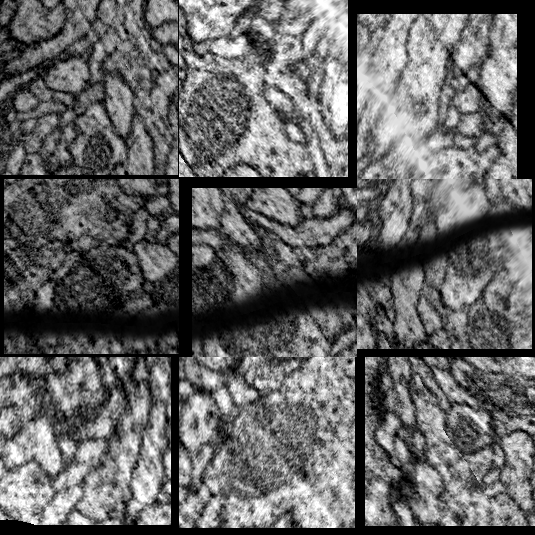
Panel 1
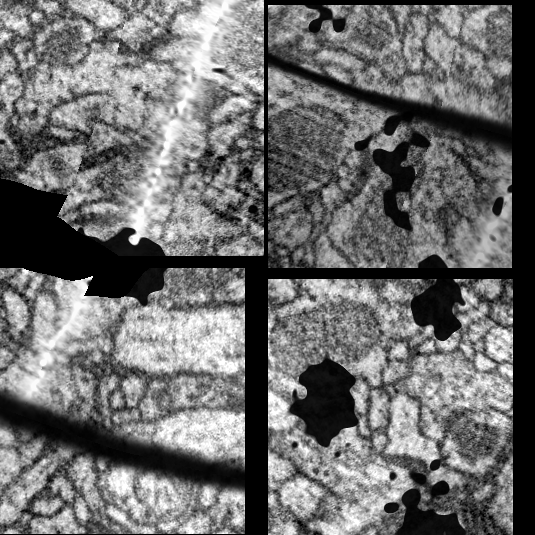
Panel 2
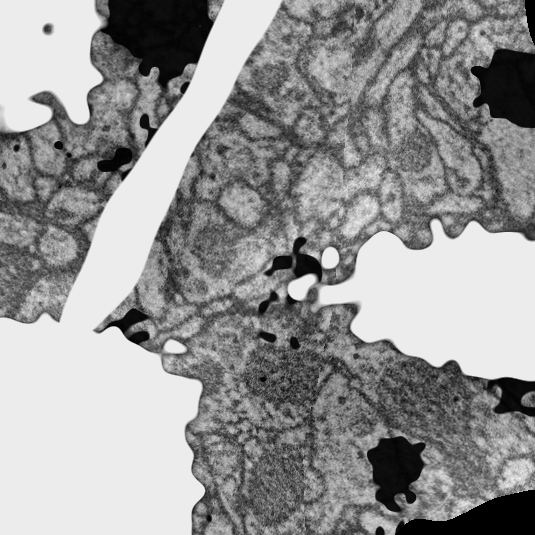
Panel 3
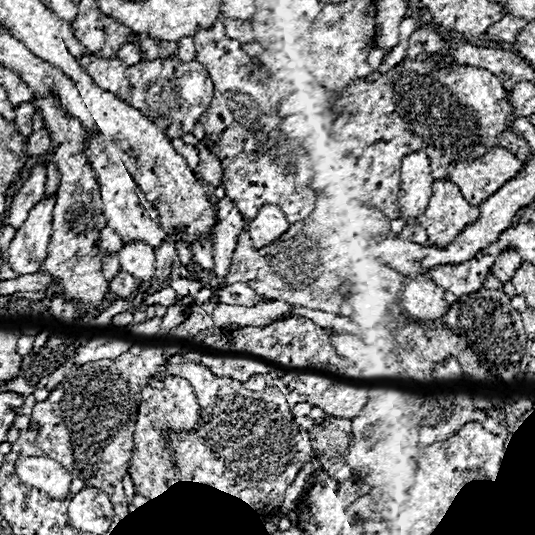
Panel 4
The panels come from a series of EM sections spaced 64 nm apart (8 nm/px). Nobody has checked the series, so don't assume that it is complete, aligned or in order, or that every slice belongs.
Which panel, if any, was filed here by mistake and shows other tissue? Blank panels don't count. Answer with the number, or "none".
none

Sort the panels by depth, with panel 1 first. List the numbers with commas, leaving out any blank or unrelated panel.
1, 2, 4, 3

